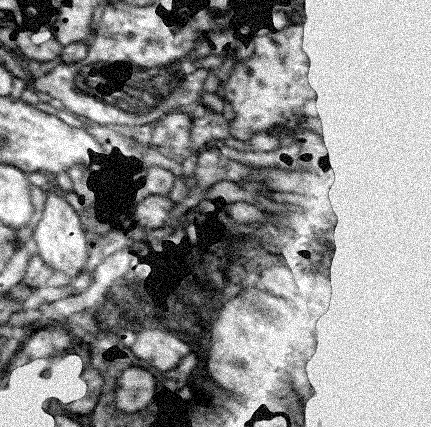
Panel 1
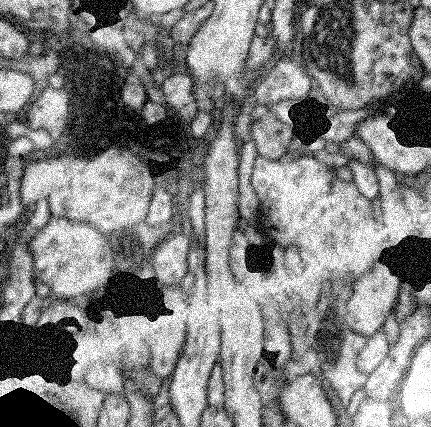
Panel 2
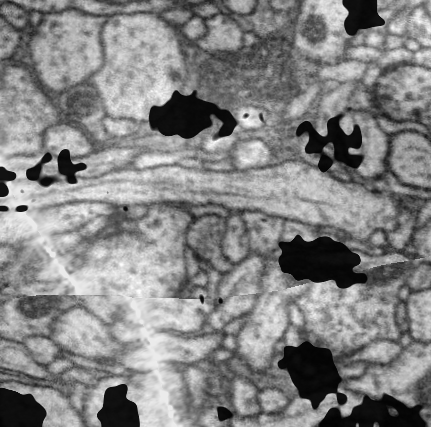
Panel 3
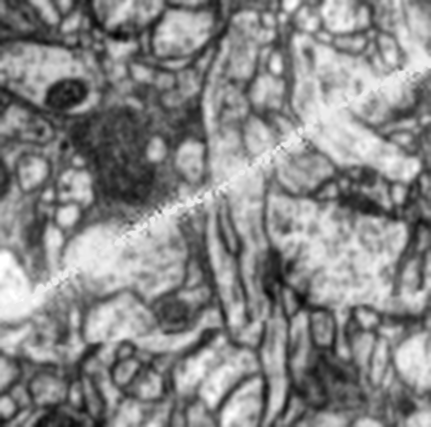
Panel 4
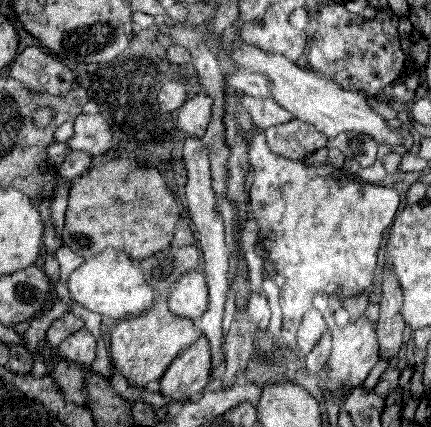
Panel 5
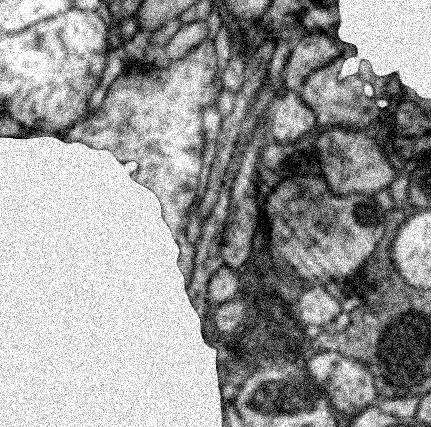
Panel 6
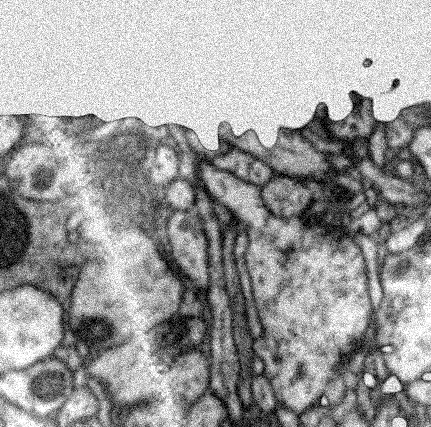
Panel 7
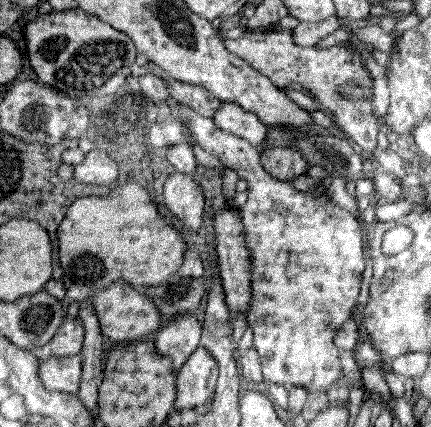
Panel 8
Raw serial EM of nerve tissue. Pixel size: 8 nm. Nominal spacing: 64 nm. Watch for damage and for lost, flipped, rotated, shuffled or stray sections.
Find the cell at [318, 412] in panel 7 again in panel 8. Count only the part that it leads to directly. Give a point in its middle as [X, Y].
[297, 395]

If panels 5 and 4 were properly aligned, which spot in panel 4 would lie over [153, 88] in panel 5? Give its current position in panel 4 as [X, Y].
[140, 139]

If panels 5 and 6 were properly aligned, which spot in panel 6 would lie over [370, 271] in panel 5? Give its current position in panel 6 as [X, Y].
[112, 80]

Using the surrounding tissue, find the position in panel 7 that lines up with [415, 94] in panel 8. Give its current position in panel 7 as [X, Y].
[411, 122]

